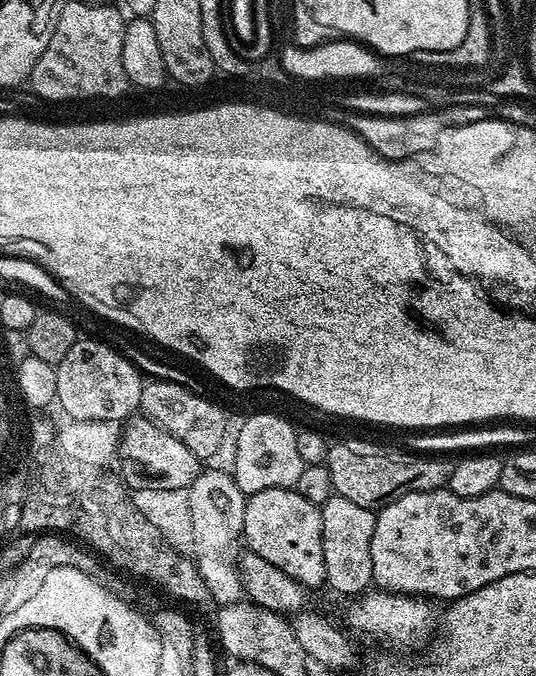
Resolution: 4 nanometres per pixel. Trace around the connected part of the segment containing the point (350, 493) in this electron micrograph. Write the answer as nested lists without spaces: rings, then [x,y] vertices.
[[[344,440],[341,444],[333,443],[328,449],[326,461],[332,479],[332,491],[342,498],[350,498],[357,506],[366,506],[373,510],[389,504],[391,500],[398,499],[402,494],[411,492],[429,492],[438,490],[447,485],[452,473],[453,461],[447,460],[444,454],[420,454],[415,456],[412,452],[403,452],[400,448],[387,448],[384,444],[375,444],[372,440]]]

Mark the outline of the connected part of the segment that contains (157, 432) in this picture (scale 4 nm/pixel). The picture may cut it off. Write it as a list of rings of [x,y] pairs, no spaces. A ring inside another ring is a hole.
[[[136,414],[123,425],[120,434],[118,468],[129,489],[145,487],[148,490],[178,490],[183,493],[199,478],[201,457],[195,456],[178,438],[159,428],[143,414]]]

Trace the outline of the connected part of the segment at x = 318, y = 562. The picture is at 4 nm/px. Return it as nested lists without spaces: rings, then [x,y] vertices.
[[[271,488],[244,501],[243,543],[266,562],[278,566],[290,578],[309,590],[321,587],[326,578],[326,558],[322,554],[322,518],[317,505],[306,502],[291,488]]]

